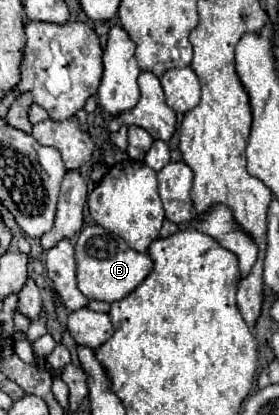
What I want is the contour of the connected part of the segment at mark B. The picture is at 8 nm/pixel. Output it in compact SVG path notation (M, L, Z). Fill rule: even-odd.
M87 226L81 230L75 244L75 260L77 260L77 286L89 300L117 302L125 298L131 290L135 290L153 270L153 260L149 254L141 254L127 246L127 242L105 230L103 226Z

